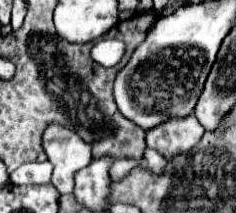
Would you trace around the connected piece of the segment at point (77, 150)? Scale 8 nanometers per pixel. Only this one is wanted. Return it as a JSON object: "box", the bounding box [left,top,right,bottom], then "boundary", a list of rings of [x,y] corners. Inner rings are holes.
{"box":[42,124,92,194],"boundary":[[[48,124],[42,134],[42,144],[48,160],[54,164],[52,184],[60,194],[72,194],[74,174],[92,162],[92,148],[74,130]]]}

